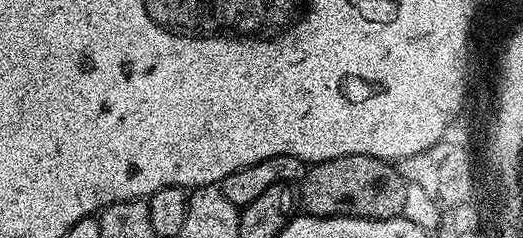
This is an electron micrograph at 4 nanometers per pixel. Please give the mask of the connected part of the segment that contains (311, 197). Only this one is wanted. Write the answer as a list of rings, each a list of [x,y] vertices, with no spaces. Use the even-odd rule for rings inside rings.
[[[342,155],[338,159],[315,162],[305,172],[303,181],[299,182],[298,185],[298,201],[302,206],[303,212],[314,217],[361,217],[362,219],[370,219],[371,221],[385,221],[386,219],[394,219],[401,216],[403,207],[405,206],[407,185],[408,182],[405,181],[404,176],[400,174],[399,168],[395,164],[379,161],[377,157],[371,157],[370,155]]]

